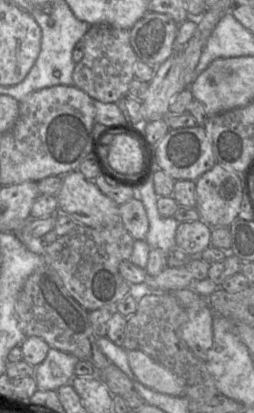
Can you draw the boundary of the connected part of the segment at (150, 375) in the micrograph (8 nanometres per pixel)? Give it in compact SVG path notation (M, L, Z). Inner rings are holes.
M140 350L127 351L129 366L136 379L149 389L171 396L185 396L182 380Z

